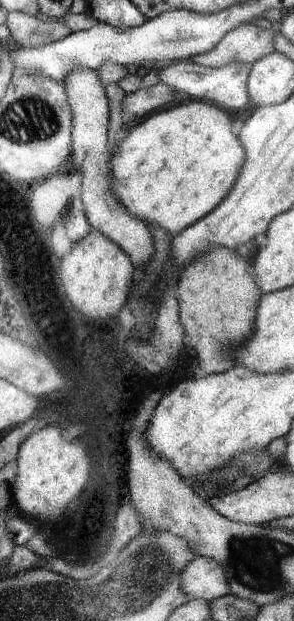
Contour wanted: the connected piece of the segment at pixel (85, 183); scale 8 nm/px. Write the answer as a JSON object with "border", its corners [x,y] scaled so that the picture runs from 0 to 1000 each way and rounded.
{"border":[[[255,108],[255,113],[235,114],[197,134],[218,142],[245,184],[235,214],[238,253],[248,269],[276,279],[269,317],[286,332],[286,346],[310,369],[354,377],[435,411],[456,432],[486,432],[490,422],[524,415],[520,388],[503,366],[412,332],[384,312],[371,264],[378,248],[361,242],[364,156],[327,113]]]}

